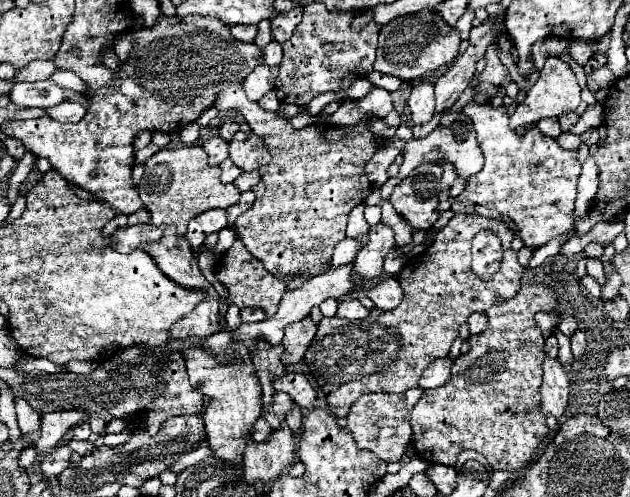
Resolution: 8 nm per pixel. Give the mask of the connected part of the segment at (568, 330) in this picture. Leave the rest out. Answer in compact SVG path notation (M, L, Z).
M562 314L562 322L560 322L560 332L564 334L564 336L568 336L568 338L572 338L572 334L578 330L578 326L576 326L576 320L572 318L572 316L568 316L568 314Z

